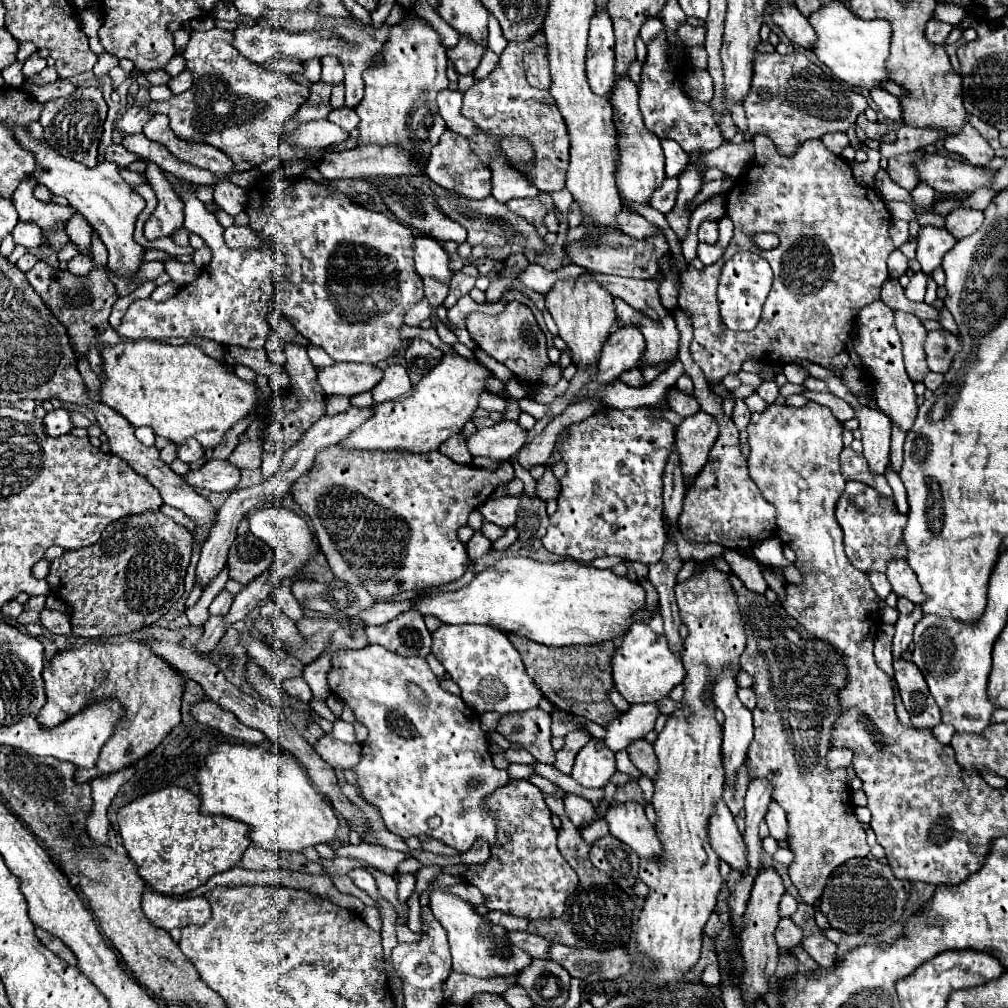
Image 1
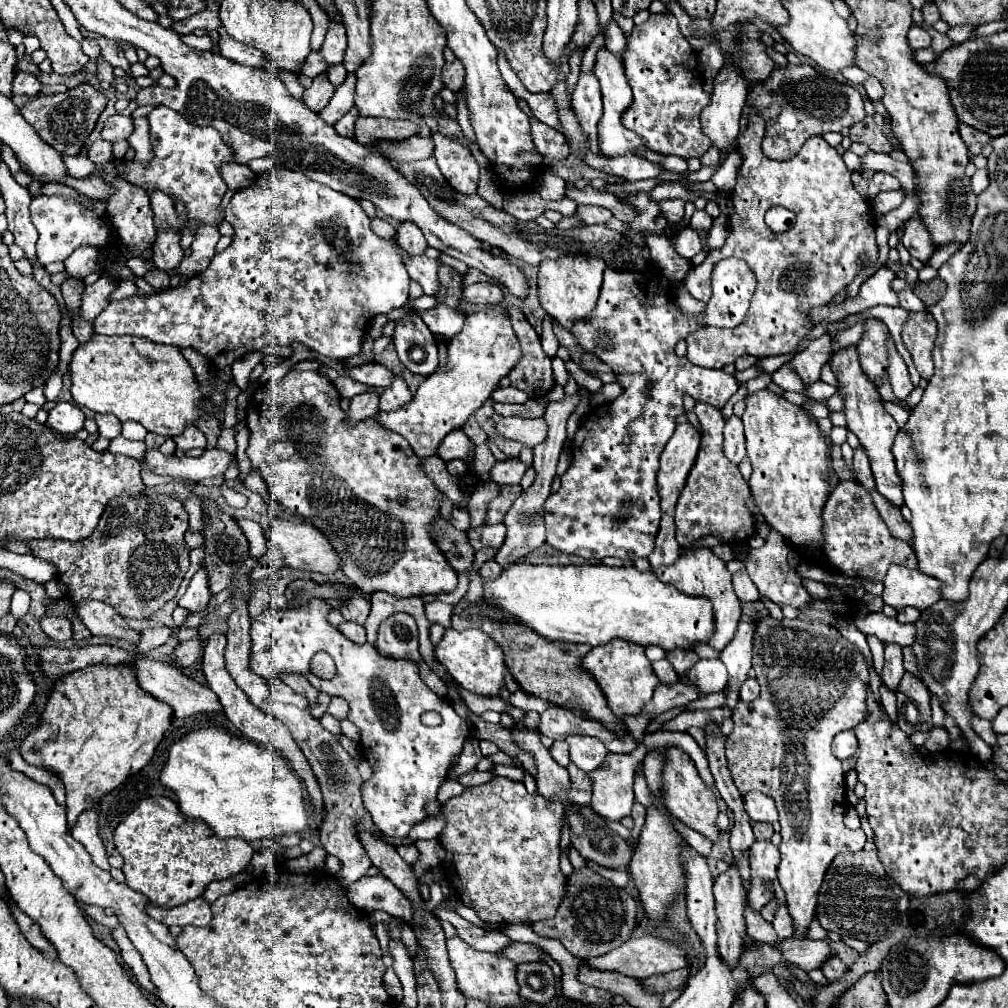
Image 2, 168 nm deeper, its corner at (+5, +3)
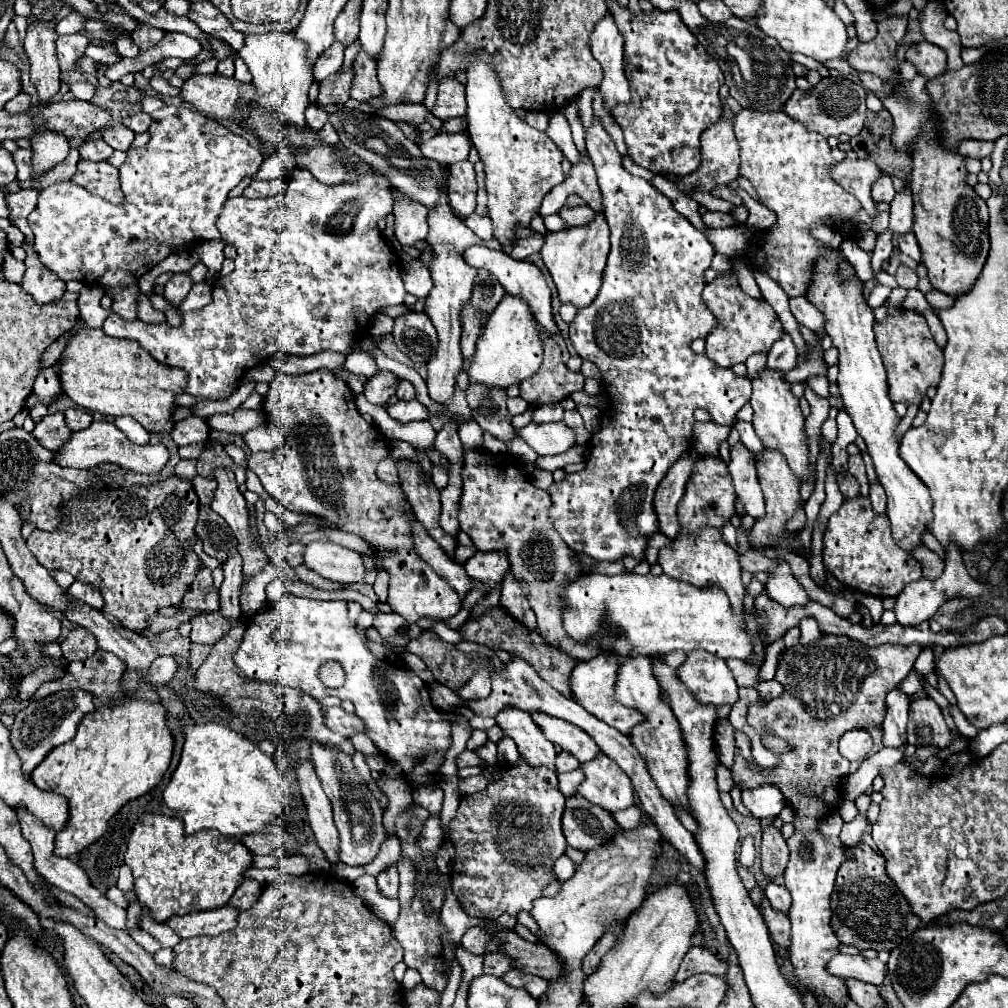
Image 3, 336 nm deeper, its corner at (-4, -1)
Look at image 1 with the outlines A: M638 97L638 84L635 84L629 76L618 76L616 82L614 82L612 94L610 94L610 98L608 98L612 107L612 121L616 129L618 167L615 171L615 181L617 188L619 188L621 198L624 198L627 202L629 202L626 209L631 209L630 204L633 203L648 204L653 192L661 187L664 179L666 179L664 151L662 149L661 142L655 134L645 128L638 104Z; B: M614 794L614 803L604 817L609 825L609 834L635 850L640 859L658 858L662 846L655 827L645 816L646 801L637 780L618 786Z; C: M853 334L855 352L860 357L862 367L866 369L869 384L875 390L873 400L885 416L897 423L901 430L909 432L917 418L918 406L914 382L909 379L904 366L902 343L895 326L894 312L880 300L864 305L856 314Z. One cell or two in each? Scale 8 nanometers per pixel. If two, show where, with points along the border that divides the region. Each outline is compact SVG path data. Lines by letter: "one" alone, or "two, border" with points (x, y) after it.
A: one
B: two, border (614, 802), (638, 800), (643, 806)
C: one

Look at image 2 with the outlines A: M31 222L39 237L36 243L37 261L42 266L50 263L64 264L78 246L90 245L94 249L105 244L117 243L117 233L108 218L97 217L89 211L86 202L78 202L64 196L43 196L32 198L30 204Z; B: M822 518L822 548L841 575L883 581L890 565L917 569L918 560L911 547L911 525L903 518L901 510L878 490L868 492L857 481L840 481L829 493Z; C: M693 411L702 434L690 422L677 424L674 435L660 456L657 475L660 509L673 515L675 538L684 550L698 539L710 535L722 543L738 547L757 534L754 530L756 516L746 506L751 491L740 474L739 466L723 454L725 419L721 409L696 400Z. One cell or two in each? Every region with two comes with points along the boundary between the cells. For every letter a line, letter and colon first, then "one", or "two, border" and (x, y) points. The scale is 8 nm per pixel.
A: one
B: two, border (871, 492), (873, 504), (889, 531), (896, 537), (910, 543)
C: two, border (701, 434), (695, 460), (689, 469), (685, 483), (675, 503), (674, 515)

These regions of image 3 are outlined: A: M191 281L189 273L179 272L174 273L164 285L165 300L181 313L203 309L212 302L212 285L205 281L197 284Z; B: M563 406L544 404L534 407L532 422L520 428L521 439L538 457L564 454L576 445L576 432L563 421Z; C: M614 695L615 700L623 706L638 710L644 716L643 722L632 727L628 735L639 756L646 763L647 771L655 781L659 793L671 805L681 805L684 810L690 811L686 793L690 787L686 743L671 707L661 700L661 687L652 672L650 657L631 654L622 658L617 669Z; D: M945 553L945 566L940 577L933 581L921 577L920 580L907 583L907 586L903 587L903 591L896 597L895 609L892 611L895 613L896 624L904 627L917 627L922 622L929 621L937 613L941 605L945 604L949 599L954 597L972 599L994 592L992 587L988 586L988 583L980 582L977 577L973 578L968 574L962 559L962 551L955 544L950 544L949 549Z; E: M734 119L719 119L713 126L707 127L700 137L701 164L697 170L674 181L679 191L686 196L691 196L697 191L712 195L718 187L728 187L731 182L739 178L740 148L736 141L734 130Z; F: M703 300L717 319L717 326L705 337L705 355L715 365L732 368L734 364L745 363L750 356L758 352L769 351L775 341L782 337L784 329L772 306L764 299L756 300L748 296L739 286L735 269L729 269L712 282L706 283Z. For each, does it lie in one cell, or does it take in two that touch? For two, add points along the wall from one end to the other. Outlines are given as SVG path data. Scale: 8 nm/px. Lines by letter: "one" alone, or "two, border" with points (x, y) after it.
A: two, border (192, 283), (179, 305), (180, 308)
B: two, border (532, 421), (547, 422), (561, 421)
C: one
D: one
E: one
F: one

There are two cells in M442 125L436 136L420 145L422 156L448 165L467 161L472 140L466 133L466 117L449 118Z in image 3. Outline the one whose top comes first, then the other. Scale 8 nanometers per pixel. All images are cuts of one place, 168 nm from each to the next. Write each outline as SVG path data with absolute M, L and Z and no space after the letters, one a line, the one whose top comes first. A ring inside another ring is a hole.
M455 117L444 120L442 125L438 133L466 133L468 123L466 117Z
M437 133L420 145L422 156L441 164L453 165L467 161L472 140L468 133Z

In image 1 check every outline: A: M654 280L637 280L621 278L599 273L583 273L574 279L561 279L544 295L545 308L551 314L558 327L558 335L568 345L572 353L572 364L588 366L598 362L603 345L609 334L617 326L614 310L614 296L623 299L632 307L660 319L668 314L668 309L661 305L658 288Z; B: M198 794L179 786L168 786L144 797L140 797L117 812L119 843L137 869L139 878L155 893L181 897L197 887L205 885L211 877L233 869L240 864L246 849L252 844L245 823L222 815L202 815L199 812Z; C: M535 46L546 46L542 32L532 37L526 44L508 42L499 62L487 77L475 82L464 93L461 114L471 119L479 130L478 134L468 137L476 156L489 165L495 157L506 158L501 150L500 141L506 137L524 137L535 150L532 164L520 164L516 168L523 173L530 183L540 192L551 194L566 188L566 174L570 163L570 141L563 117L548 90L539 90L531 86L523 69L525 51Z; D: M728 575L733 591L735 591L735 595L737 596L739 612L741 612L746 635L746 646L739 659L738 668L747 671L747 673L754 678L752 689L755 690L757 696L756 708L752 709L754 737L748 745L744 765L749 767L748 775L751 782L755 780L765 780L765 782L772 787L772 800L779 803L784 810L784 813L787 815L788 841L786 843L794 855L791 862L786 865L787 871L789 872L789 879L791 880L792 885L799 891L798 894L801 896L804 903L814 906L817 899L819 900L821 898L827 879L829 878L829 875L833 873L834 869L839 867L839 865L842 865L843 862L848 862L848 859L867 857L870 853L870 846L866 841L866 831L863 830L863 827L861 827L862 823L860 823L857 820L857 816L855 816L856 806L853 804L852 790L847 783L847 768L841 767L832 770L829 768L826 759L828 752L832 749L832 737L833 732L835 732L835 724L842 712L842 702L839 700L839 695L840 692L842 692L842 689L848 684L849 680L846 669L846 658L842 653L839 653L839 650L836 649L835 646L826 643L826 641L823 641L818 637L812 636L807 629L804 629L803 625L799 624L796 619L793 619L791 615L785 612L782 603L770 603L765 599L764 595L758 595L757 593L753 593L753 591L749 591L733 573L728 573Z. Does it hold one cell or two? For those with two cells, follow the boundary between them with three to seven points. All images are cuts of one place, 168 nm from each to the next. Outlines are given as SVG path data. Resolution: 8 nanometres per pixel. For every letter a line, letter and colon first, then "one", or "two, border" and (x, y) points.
A: two, border (592, 273), (602, 284), (614, 295)
B: one
C: one
D: one

